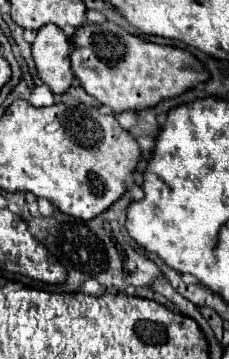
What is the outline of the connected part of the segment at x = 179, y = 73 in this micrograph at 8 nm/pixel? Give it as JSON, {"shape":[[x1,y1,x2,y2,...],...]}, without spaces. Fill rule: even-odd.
{"shape":[[111,21,99,23,99,25,97,23,85,23,83,27,79,27,75,31,71,63,73,63,75,77,81,81,81,87,89,95,93,95,101,105,113,109,115,113,151,109,159,101,179,97,179,95,187,93,189,89,193,89,197,83,207,83,211,79,205,65,199,59,195,59,191,53,187,53,185,49,143,41,141,37,131,35,129,31,125,31,123,27,119,27,119,25,111,23]]}

